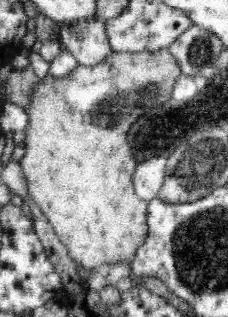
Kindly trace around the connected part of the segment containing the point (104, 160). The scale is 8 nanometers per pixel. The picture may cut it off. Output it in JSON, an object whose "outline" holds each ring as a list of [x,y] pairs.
{"outline":[[[162,47],[155,51],[115,52],[104,64],[90,67],[79,64],[68,78],[55,80],[46,74],[43,80],[38,80],[32,106],[25,109],[28,116],[23,141],[26,152],[19,163],[28,182],[29,198],[34,200],[69,256],[82,270],[124,265],[129,268],[128,275],[135,276],[131,274],[132,266],[149,233],[149,202],[135,192],[133,176],[137,161],[124,136],[128,126],[144,112],[146,98],[150,104],[168,100],[180,75],[180,63],[169,47]]]}

